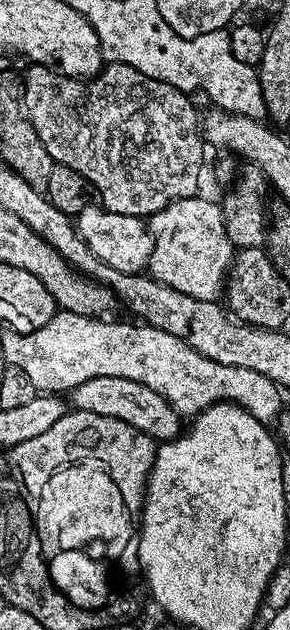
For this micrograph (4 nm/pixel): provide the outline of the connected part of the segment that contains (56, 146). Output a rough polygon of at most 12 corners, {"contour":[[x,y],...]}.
{"contour":[[124,62],[31,64],[21,106],[103,209],[198,195],[186,91]]}

